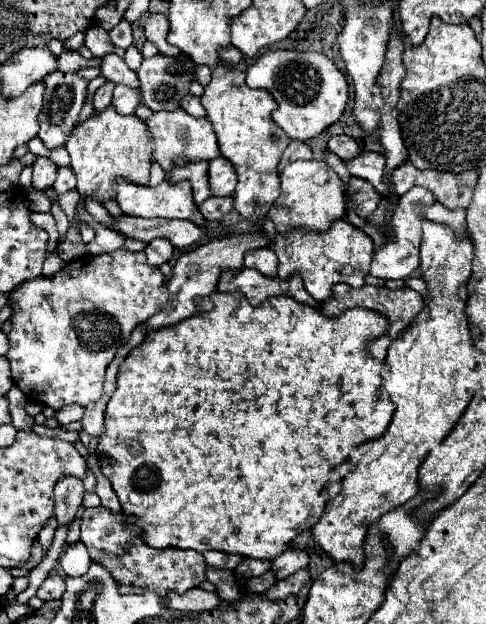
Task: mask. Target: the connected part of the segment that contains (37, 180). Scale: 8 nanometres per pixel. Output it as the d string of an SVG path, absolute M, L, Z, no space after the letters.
M37 158L35 164L33 164L33 188L35 190L47 190L53 186L55 182L55 176L57 176L57 166L47 160L47 158Z

